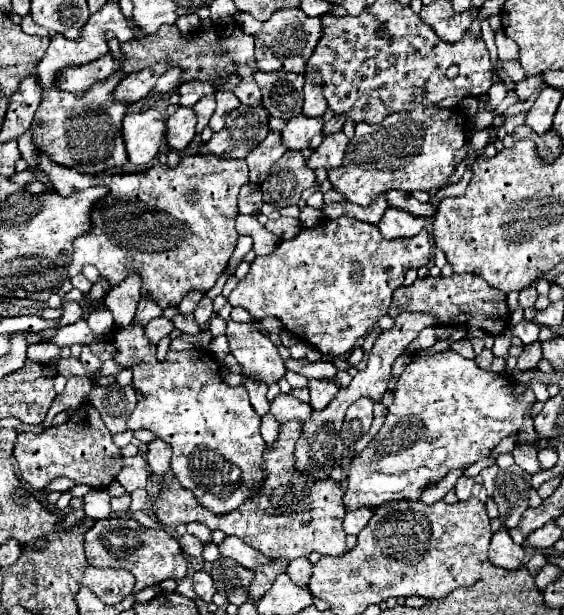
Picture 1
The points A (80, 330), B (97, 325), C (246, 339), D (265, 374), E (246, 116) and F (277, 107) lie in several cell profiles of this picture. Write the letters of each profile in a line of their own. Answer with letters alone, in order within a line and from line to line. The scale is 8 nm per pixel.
A
B
C D
E
F

